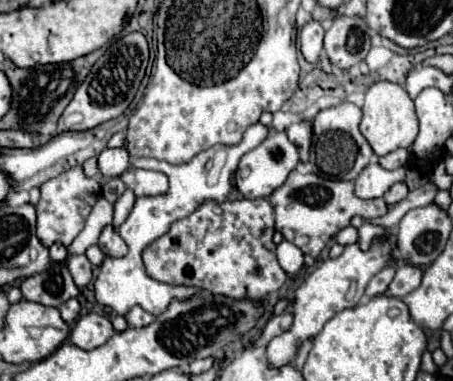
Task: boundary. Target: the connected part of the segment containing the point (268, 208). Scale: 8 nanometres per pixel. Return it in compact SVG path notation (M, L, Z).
M238 197L234 201L204 201L192 215L172 223L170 231L152 241L144 253L146 275L168 283L168 285L186 285L198 287L208 293L226 295L232 299L242 299L248 291L252 299L266 297L272 291L278 291L286 281L286 271L280 267L276 259L276 245L272 241L274 235L274 211L268 199L246 199Z

